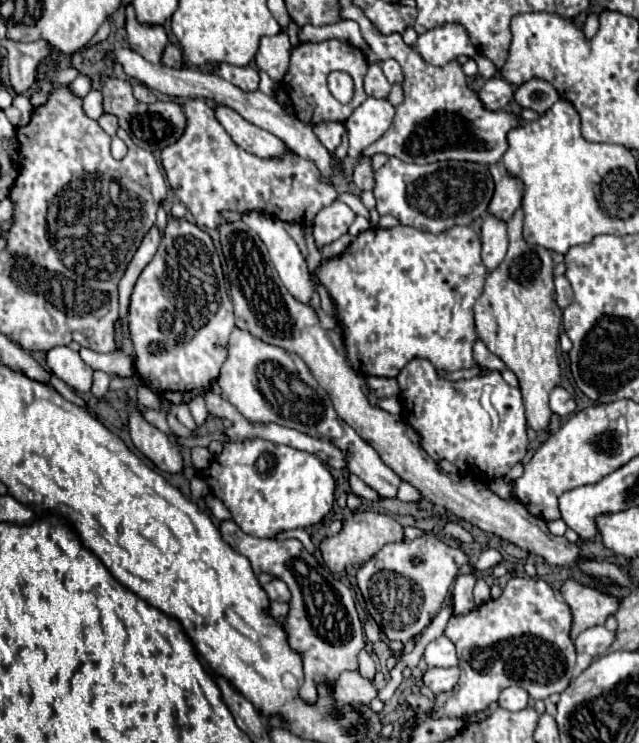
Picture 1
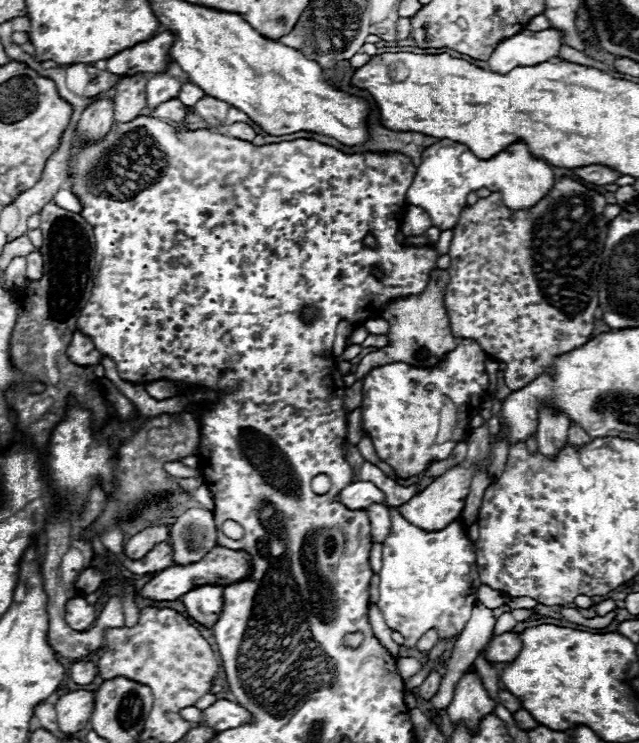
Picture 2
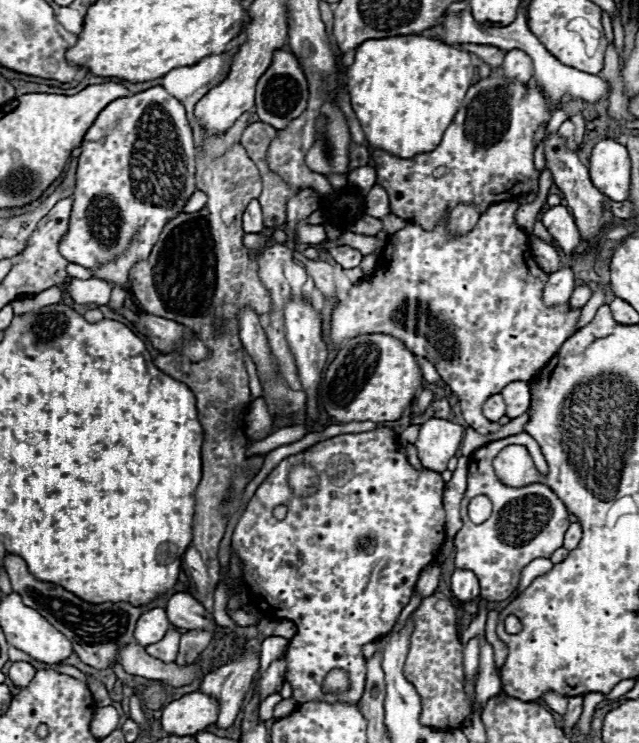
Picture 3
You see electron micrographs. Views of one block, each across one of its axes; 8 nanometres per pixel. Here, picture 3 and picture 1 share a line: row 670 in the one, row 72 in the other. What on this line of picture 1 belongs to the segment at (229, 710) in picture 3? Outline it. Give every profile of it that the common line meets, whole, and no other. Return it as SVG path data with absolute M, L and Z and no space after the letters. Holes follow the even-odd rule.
M216 64L214 72L218 76L222 76L224 80L232 82L234 86L246 90L246 92L254 92L258 90L258 70L254 66L232 66L232 64Z

